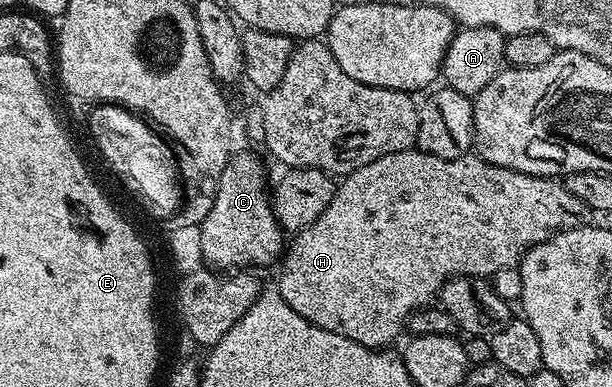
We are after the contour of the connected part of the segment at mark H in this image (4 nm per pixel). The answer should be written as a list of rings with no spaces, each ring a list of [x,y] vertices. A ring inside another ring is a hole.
[[[410,148],[390,155],[382,155],[374,159],[374,163],[366,163],[366,167],[358,167],[347,174],[337,184],[336,193],[330,201],[330,207],[322,211],[322,215],[310,227],[301,229],[291,238],[290,244],[282,254],[279,262],[280,282],[278,288],[282,299],[290,303],[298,315],[302,315],[320,329],[330,331],[334,335],[346,335],[346,339],[354,339],[354,343],[362,343],[365,349],[388,349],[391,341],[401,332],[405,332],[408,318],[421,309],[431,306],[437,300],[440,288],[445,281],[454,277],[475,277],[477,279],[491,278],[500,269],[511,269],[519,262],[528,250],[538,243],[547,241],[555,233],[563,229],[577,229],[580,225],[593,224],[594,214],[578,195],[570,195],[563,180],[550,177],[535,177],[529,173],[519,173],[506,167],[498,167],[489,161],[483,161],[475,155],[465,155],[458,159],[442,159],[438,155],[424,153],[421,149]]]

